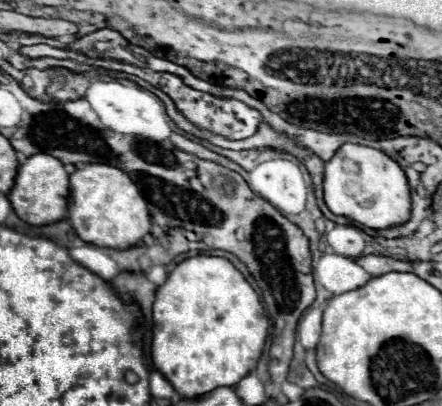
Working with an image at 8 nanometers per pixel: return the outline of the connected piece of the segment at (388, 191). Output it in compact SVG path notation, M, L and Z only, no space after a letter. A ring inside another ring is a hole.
M344 143L326 163L324 201L332 213L344 215L370 229L400 225L410 217L410 187L400 165L386 153L356 143Z

